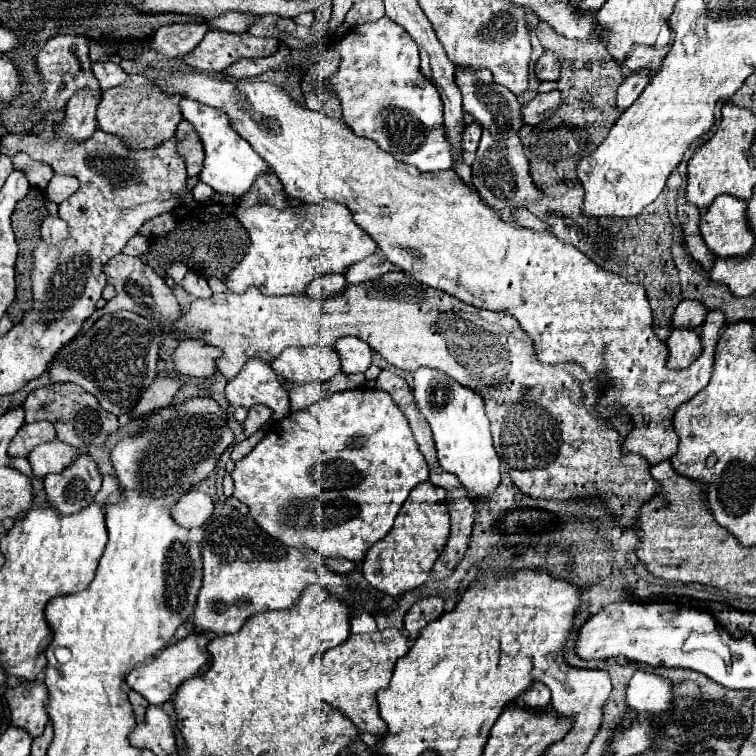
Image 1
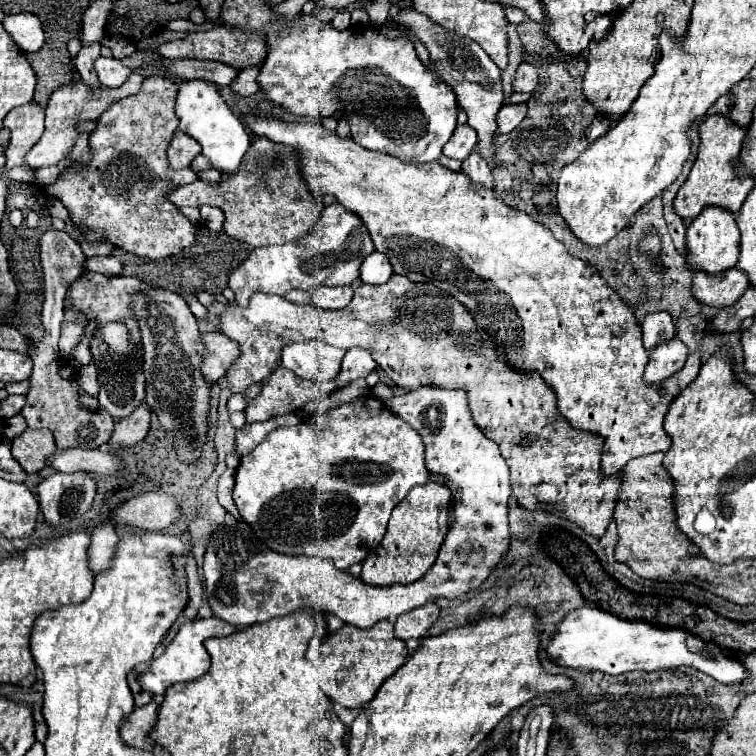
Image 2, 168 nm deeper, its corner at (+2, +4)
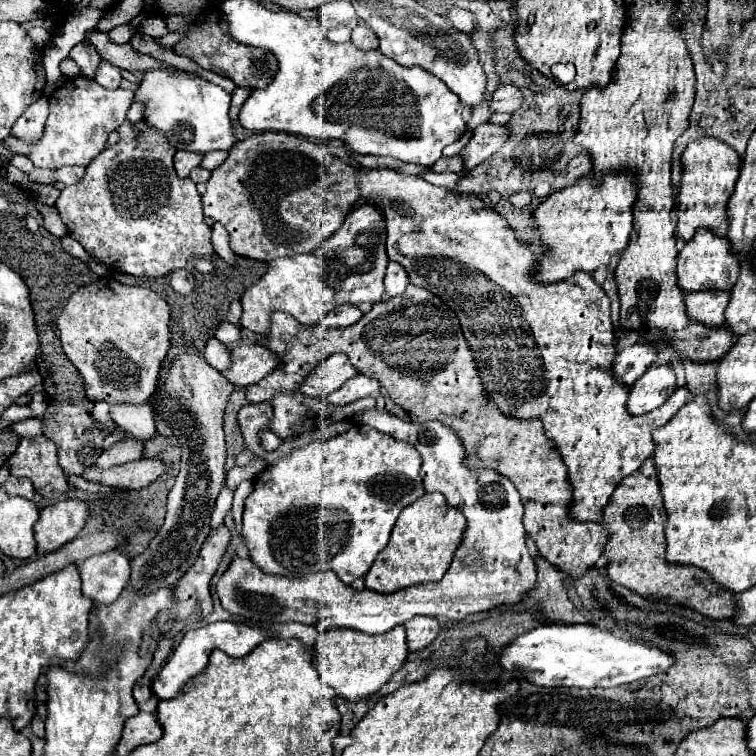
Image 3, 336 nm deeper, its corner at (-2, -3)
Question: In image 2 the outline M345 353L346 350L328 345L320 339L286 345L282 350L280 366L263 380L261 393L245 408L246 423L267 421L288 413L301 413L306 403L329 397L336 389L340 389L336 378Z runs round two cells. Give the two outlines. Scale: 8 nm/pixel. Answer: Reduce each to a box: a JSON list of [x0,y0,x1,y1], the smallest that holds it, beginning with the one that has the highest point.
[[280,339,346,381],[245,366,340,423]]

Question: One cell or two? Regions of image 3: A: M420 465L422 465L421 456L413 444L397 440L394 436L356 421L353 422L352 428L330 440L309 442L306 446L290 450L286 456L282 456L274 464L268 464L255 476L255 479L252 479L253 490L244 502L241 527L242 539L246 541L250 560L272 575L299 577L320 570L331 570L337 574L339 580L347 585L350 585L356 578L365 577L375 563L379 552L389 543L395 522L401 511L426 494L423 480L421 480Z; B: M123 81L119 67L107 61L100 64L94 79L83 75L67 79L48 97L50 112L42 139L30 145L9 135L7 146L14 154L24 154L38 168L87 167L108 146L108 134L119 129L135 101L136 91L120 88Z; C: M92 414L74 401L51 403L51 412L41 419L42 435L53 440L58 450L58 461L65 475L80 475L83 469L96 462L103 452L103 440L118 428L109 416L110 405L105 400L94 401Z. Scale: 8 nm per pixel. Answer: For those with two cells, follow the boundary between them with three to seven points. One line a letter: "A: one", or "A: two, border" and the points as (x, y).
A: one
B: two, border (94, 78), (107, 89), (119, 87)
C: two, border (93, 414), (95, 419), (101, 425), (106, 425), (110, 432)

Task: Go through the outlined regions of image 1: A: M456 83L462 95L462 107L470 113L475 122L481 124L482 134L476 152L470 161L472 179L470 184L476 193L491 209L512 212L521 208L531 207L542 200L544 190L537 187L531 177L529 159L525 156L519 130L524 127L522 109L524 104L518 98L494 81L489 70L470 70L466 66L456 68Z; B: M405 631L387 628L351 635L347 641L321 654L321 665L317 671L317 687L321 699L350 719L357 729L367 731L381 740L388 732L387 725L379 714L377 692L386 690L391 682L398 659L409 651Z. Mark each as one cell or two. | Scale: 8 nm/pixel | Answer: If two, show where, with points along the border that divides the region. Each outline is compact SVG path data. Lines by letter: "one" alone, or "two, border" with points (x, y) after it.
A: one
B: one

